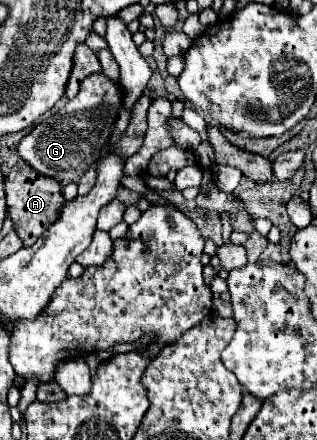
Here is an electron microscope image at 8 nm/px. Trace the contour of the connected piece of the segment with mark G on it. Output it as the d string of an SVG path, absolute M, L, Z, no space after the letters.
M102 73L88 75L80 85L78 95L60 109L60 115L52 115L48 121L36 125L18 143L18 155L44 177L52 177L62 185L78 183L80 177L100 159L100 151L104 149L116 121L120 99L122 91L118 83L106 79Z

